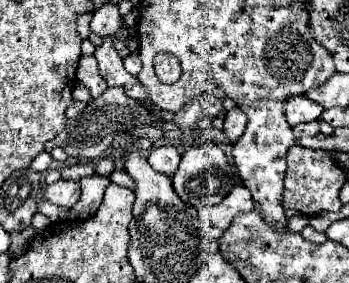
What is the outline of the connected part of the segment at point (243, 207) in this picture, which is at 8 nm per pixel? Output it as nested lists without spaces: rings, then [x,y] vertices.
[[[234,186],[234,190],[220,202],[214,206],[204,206],[200,210],[200,220],[208,222],[212,226],[218,226],[222,230],[228,230],[228,226],[232,224],[232,220],[242,214],[242,212],[250,212],[256,206],[250,190],[246,186]]]

